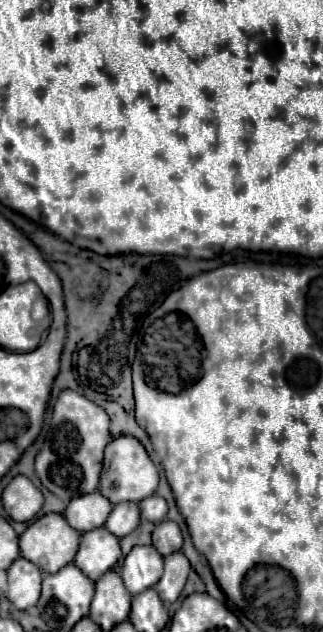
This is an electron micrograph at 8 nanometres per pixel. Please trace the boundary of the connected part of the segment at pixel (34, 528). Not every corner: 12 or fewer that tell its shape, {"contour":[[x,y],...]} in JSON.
{"contour":[[63,514],[37,518],[19,536],[21,556],[43,572],[73,562],[81,534]]}

